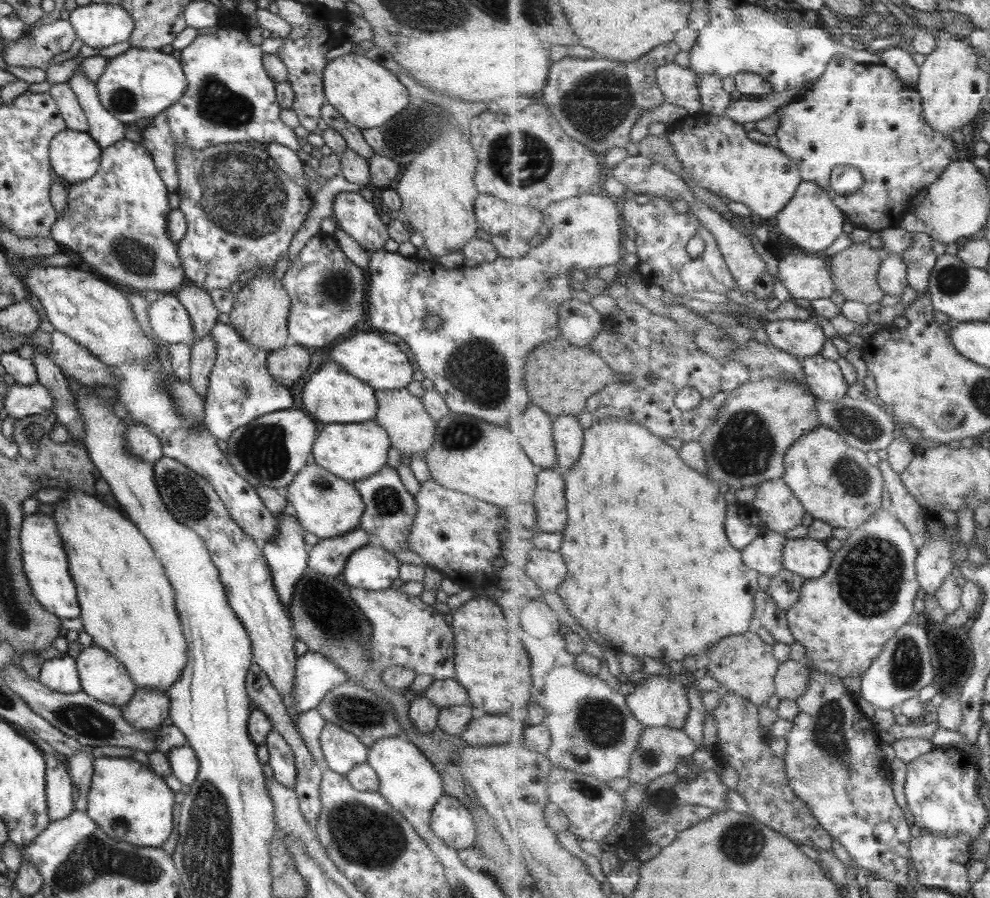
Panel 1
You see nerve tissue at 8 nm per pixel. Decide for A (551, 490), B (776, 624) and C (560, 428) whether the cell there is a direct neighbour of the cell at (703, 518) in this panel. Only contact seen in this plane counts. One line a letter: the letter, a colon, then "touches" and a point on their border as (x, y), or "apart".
A: touches (566, 506)
B: touches (754, 612)
C: touches (581, 451)

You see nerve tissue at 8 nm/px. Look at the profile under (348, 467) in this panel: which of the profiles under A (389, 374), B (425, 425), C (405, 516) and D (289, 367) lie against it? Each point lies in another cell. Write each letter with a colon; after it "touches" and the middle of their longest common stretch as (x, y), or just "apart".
A: apart
B: touches (383, 430)
C: touches (369, 475)
D: apart

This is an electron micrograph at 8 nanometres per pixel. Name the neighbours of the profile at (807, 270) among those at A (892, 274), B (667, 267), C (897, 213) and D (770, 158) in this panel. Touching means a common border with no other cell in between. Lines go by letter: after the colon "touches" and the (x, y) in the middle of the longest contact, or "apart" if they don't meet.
A: apart
B: apart
C: apart
D: apart

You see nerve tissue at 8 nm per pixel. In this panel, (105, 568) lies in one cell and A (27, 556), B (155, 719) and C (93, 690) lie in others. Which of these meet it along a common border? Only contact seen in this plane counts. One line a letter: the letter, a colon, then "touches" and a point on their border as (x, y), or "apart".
A: touches (67, 564)
B: touches (151, 689)
C: touches (116, 661)

